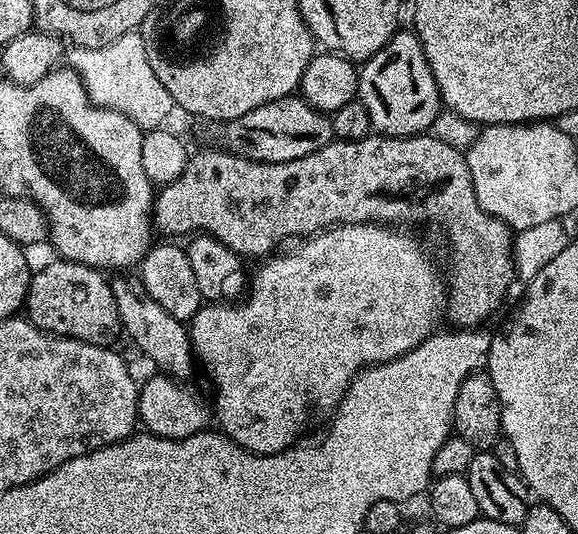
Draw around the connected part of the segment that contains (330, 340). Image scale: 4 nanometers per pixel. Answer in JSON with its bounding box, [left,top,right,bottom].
[189,222,447,454]

